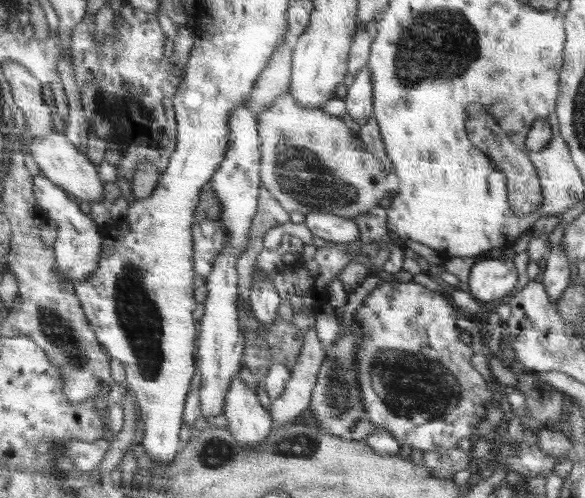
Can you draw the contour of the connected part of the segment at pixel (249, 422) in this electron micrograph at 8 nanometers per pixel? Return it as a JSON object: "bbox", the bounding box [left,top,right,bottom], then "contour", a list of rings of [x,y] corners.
{"bbox":[224,374,271,448],"contour":[[[239,374],[232,379],[224,415],[237,445],[255,448],[267,442],[271,434],[269,413],[261,407],[255,390],[249,389]]]}

